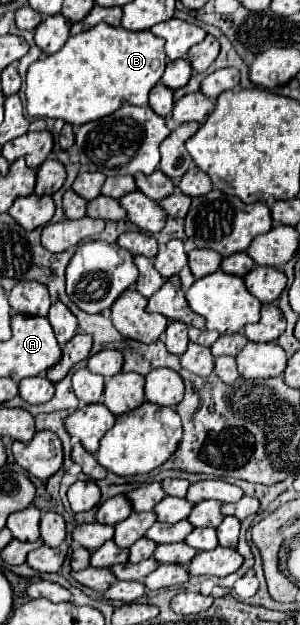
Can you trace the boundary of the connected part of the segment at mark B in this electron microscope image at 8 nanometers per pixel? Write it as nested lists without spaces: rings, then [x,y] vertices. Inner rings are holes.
[[[98,24],[86,32],[70,36],[62,50],[34,62],[26,76],[26,110],[32,118],[62,118],[74,126],[82,126],[92,120],[100,120],[122,106],[126,100],[132,106],[148,106],[148,92],[162,78],[166,66],[164,40],[150,30],[130,32],[114,28],[110,24]]]

